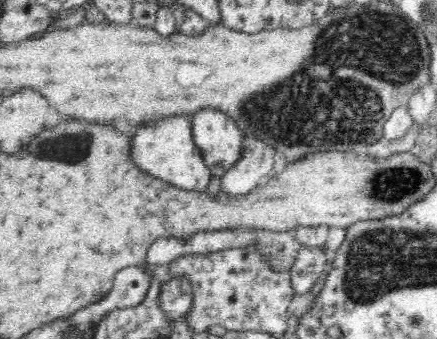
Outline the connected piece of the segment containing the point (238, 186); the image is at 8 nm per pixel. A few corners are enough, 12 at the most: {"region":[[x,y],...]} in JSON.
{"region":[[246,135],[243,160],[220,178],[227,198],[272,174],[274,150]]}

